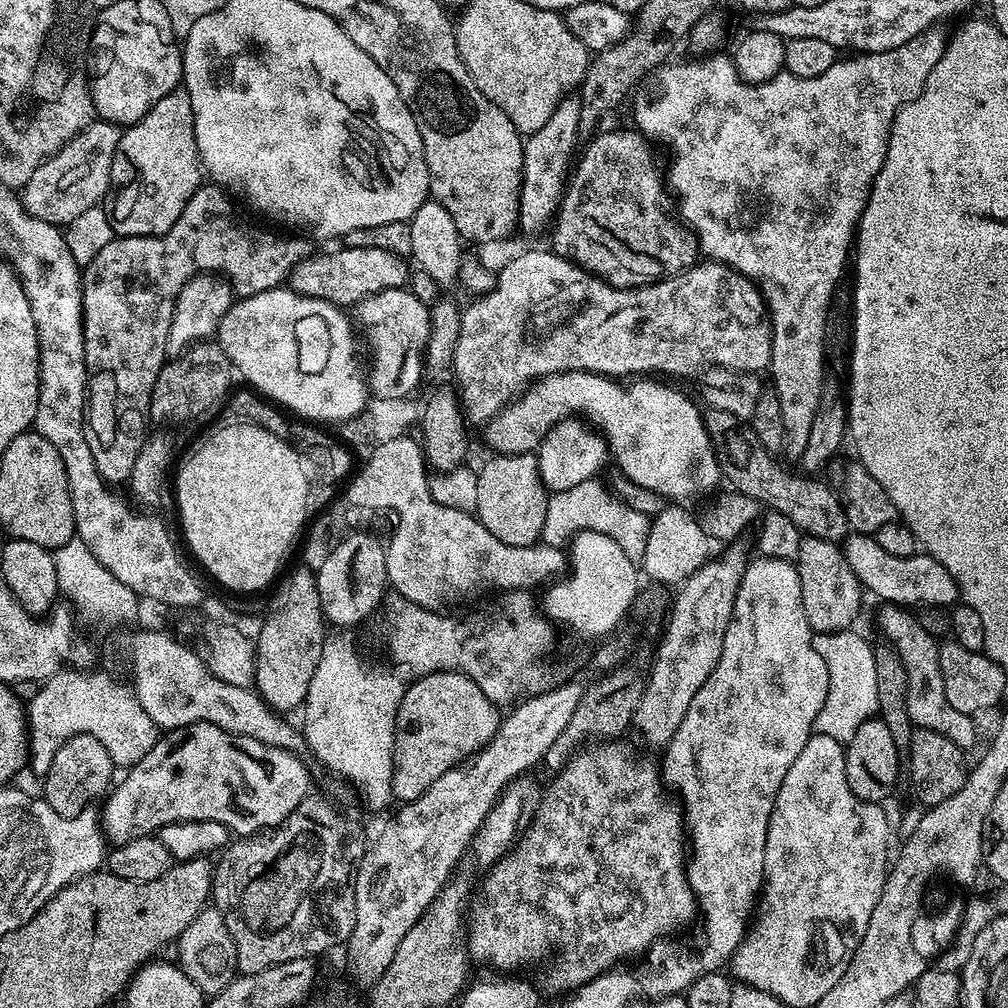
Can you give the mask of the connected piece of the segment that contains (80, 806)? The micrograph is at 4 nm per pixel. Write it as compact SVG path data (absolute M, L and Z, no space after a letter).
M78 734L58 746L58 754L54 754L54 762L50 762L48 775L42 780L42 798L51 808L58 810L58 814L77 816L93 807L97 803L95 800L99 801L113 787L112 772L114 765L106 746L90 734Z

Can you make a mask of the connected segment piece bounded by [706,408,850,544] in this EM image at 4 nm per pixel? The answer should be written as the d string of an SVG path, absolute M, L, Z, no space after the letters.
M713 408L707 413L706 423L709 436L715 438L722 445L725 459L722 464L725 473L730 472L731 478L736 482L738 492L742 495L756 500L769 509L778 511L790 518L794 526L800 528L804 536L822 538L831 544L840 544L849 535L850 529L844 503L840 501L839 495L831 483L823 484L820 478L804 476L801 481L787 476L782 469L776 465L777 460L773 455L758 442L751 427L740 426L738 421L730 414L718 408Z

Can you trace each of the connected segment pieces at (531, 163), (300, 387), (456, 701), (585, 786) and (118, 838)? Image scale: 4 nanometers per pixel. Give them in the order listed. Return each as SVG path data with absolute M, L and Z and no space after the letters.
M569 94L558 106L558 110L554 110L554 114L550 116L550 122L546 122L546 126L542 126L542 130L531 133L524 140L522 186L520 187L520 219L518 221L518 228L521 233L523 231L540 232L544 227L545 231L553 223L566 187L566 179L570 174L570 164L568 168L568 162L571 158L573 161L574 153L577 151L576 140L579 141L580 139L580 101L575 95Z
M288 286L271 288L262 294L237 299L232 309L222 318L215 339L226 358L230 358L233 369L239 375L241 372L261 396L289 413L297 412L305 416L305 421L321 426L336 426L359 416L368 408L370 401L366 368L360 365L360 356L356 353L358 332L349 313L347 316L344 312L347 311L339 304L303 296Z
M431 672L425 676L415 677L405 687L402 706L398 706L394 742L393 797L400 802L418 799L432 782L446 774L446 770L464 763L468 757L482 751L490 742L490 738L494 738L500 725L502 716L496 712L499 712L497 705L492 704L490 698L486 698L486 694L482 694L482 690L478 690L476 683L466 674Z
M600 742L589 752L580 750L573 755L567 764L563 765L555 773L552 785L546 788L538 807L534 812L536 824L529 823L523 829L522 835L517 839L511 853L492 865L488 876L484 880L484 893L471 905L470 915L466 920L468 929L468 954L473 961L480 964L489 964L489 969L499 970L504 974L512 974L515 968L524 968L539 952L547 948L561 948L564 953L556 960L548 980L556 988L568 988L575 990L581 988L586 982L590 982L603 972L617 967L621 962L628 962L631 956L647 953L648 949L657 940L667 937L668 932L676 932L683 924L688 924L692 919L697 919L698 905L696 893L688 885L686 871L686 825L684 814L679 803L664 800L665 785L662 783L661 773L652 764L635 764L624 742Z
M191 724L165 731L150 754L127 769L124 781L107 793L104 812L102 808L107 839L113 845L125 844L134 838L159 834L162 826L191 820L222 822L229 833L240 838L276 828L313 791L312 776L300 758L295 752L266 746L254 738L235 736L213 724Z

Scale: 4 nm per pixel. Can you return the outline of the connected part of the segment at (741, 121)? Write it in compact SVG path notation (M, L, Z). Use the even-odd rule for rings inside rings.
M933 26L927 28L920 36L910 38L910 42L906 42L902 46L898 46L894 50L882 50L881 52L865 52L863 54L849 55L849 60L844 58L837 59L834 66L830 66L830 70L826 70L823 74L818 74L818 78L798 78L794 74L790 74L787 70L779 72L770 82L762 82L761 84L747 84L745 80L740 79L738 70L732 65L731 55L724 54L704 54L699 58L692 58L696 60L680 60L677 64L673 62L665 62L655 69L654 77L656 76L656 97L653 100L640 100L632 108L632 120L634 123L635 131L639 132L641 136L647 138L649 141L655 142L657 145L665 144L666 147L672 151L672 161L668 164L668 172L666 168L666 184L670 189L671 195L674 197L675 207L678 209L678 216L681 221L690 229L693 236L696 238L699 251L704 252L709 261L726 264L728 267L734 269L735 272L741 272L747 280L752 281L753 284L759 288L760 293L764 296L764 307L766 309L766 315L768 317L768 323L772 326L772 362L770 365L770 373L772 372L772 384L771 387L776 393L778 402L782 406L782 422L784 423L784 452L787 455L792 455L792 458L798 458L802 454L802 450L806 450L806 442L810 438L810 426L814 422L814 414L818 414L818 406L820 405L820 395L824 389L824 381L826 379L826 373L824 373L824 335L828 332L828 307L832 304L832 295L836 292L836 287L840 284L840 279L844 276L844 263L849 263L850 253L854 248L854 237L858 231L858 225L860 222L860 216L864 212L864 207L868 201L868 195L872 189L872 183L874 178L878 174L878 170L882 170L882 162L886 158L886 150L888 149L888 139L890 138L890 130L892 129L892 123L894 118L900 109L905 104L909 104L914 98L918 98L918 94L922 94L922 90L926 86L926 82L930 78L930 70L934 70L934 66L938 66L938 58L942 58L944 48L948 45L949 37L944 36L943 27Z

